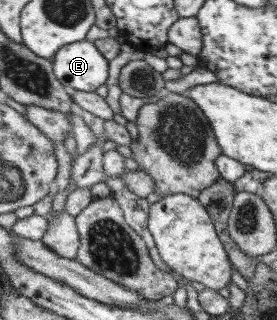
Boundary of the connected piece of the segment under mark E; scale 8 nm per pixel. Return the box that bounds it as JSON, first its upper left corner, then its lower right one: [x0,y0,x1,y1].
[50,40,108,92]

